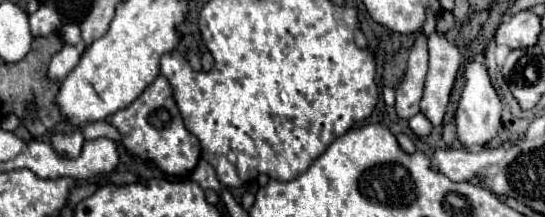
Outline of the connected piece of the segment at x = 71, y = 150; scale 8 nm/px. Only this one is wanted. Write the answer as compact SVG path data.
M80 130L72 132L72 134L56 134L52 136L52 146L54 150L64 156L64 158L78 158L80 150L82 150L82 144L84 144L84 136Z

